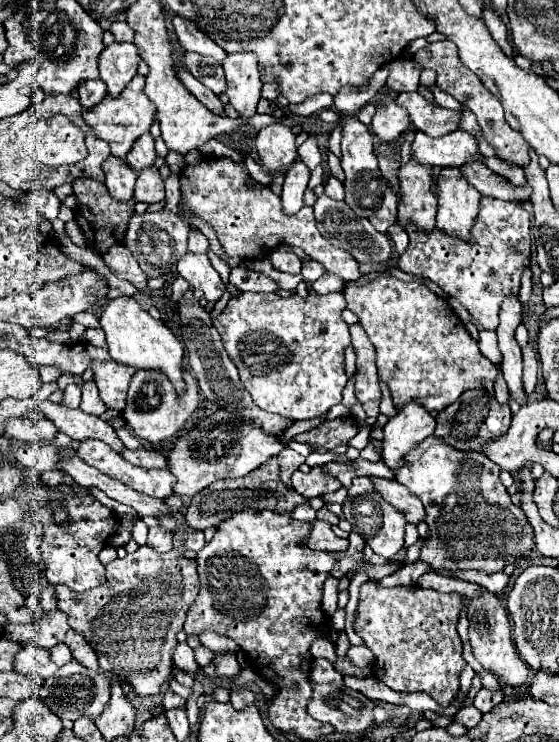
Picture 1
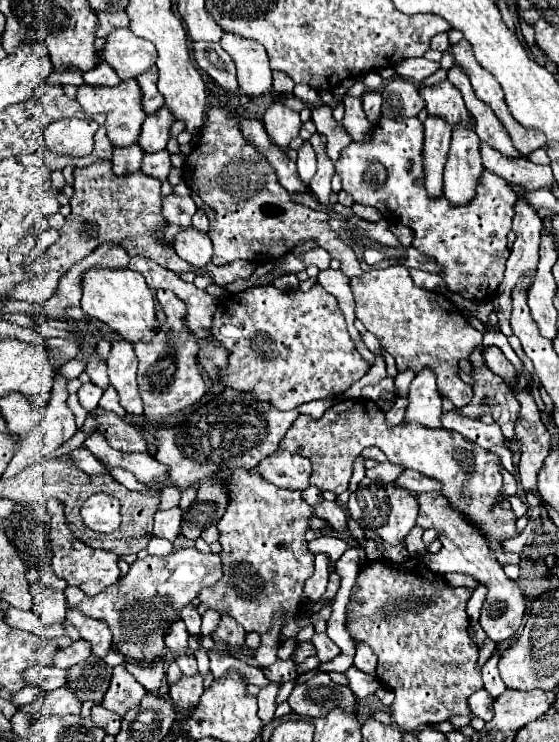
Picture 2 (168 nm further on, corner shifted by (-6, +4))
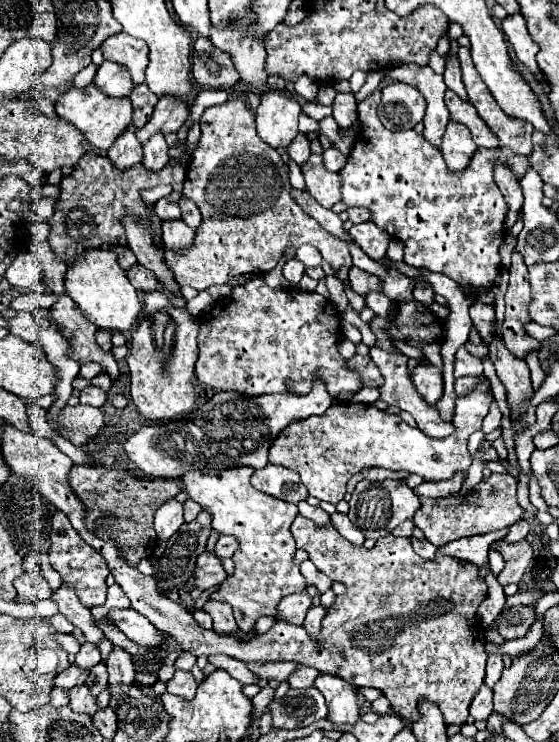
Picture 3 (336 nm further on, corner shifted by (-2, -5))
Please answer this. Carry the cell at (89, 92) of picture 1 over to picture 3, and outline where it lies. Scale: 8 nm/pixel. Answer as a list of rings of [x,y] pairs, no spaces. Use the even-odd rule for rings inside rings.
[[[104,61],[98,67],[98,73],[94,77],[94,85],[112,97],[128,97],[134,89],[128,69],[124,65],[112,63],[112,61]]]

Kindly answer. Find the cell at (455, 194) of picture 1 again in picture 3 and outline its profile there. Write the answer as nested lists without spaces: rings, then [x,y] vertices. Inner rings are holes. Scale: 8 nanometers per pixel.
[[[450,121],[442,135],[440,151],[450,171],[462,171],[470,163],[470,155],[474,155],[476,151],[476,143],[470,135],[470,129],[462,123]]]

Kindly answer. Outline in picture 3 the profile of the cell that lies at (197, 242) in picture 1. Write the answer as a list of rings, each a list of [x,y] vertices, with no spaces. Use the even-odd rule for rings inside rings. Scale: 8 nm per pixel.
[[[180,197],[178,205],[180,205],[180,209],[182,209],[182,221],[184,221],[188,227],[196,229],[198,223],[200,223],[200,219],[202,219],[200,209],[196,207],[196,203],[194,203],[192,199],[188,199],[188,197]]]

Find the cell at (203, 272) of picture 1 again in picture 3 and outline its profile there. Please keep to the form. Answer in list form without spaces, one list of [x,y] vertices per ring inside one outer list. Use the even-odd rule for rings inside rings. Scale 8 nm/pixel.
[[[166,219],[162,221],[162,239],[166,249],[186,251],[194,241],[194,229],[190,229],[180,219]]]

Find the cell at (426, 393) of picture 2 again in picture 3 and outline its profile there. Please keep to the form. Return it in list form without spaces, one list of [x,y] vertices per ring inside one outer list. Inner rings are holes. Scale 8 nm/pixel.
[[[418,365],[410,371],[412,381],[418,389],[420,395],[424,395],[424,399],[430,405],[436,405],[438,399],[442,397],[442,389],[444,389],[444,381],[442,381],[442,371],[434,365]]]

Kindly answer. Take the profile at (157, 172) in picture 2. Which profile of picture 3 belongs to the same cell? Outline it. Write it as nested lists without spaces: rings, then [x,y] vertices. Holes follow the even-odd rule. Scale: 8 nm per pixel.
[[[156,133],[148,139],[148,143],[144,143],[144,167],[146,169],[152,169],[152,171],[158,171],[162,169],[166,163],[168,163],[168,145],[164,141],[164,135],[162,133]]]

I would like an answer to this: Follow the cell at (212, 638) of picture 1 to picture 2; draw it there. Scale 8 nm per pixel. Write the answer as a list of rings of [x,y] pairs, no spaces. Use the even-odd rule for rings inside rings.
[[[206,610],[202,616],[202,636],[210,636],[220,622],[220,614],[216,610]]]

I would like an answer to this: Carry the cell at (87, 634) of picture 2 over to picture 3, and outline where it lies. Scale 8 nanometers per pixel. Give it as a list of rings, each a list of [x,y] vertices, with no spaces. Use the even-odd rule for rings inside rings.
[[[60,585],[54,593],[52,593],[52,601],[58,605],[58,611],[74,625],[74,627],[80,627],[86,635],[86,641],[98,645],[98,641],[104,637],[102,631],[94,625],[94,617],[90,613],[90,609],[86,609],[78,595],[76,595],[76,589],[72,585]]]

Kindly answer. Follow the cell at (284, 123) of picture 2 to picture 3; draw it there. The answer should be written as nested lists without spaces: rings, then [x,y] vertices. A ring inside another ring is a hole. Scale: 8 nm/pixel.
[[[266,91],[260,95],[260,105],[256,109],[258,135],[274,149],[288,147],[298,135],[298,115],[300,103],[282,91]]]

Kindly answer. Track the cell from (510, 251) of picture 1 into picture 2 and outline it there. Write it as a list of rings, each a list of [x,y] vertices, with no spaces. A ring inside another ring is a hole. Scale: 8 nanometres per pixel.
[[[382,118],[376,126],[368,142],[364,144],[350,144],[346,150],[342,150],[340,160],[336,162],[336,174],[342,176],[342,188],[358,202],[366,206],[374,206],[382,212],[382,216],[390,222],[402,222],[414,232],[412,246],[420,250],[422,254],[434,258],[434,262],[442,268],[440,278],[450,290],[456,290],[460,296],[472,302],[484,302],[492,298],[504,278],[504,264],[510,254],[506,246],[506,236],[512,230],[512,218],[514,218],[514,206],[516,206],[516,194],[510,190],[504,178],[498,178],[496,174],[482,172],[480,184],[478,184],[478,196],[468,202],[466,206],[450,206],[444,198],[432,200],[424,190],[424,174],[422,174],[422,134],[424,126],[418,118],[410,118],[406,122],[394,122],[390,118]],[[370,162],[380,162],[386,172],[388,180],[384,186],[370,186],[362,182],[362,174],[366,172],[366,166]]]

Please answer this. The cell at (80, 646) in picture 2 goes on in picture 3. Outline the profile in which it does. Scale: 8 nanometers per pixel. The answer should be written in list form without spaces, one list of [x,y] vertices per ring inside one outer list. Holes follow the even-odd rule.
[[[84,643],[82,649],[78,651],[76,655],[76,665],[82,667],[82,669],[92,669],[94,665],[98,665],[102,659],[100,659],[100,651],[98,647],[94,647],[92,643]]]

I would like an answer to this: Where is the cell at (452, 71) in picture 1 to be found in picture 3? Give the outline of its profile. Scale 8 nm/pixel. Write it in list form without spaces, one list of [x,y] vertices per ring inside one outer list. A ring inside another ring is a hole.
[[[466,47],[458,49],[460,65],[462,65],[462,79],[468,93],[468,99],[478,109],[480,117],[486,121],[486,125],[492,129],[492,133],[502,141],[502,145],[510,147],[518,155],[530,155],[532,151],[532,131],[534,127],[528,121],[520,121],[516,117],[506,115],[500,105],[494,101],[492,93],[488,91],[486,83],[478,75],[470,51]]]

